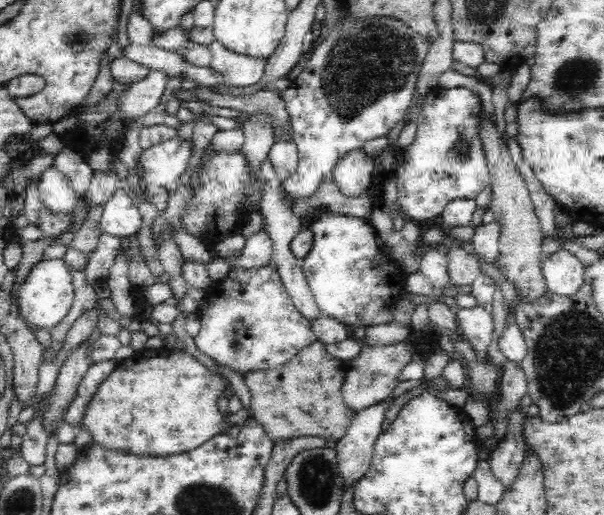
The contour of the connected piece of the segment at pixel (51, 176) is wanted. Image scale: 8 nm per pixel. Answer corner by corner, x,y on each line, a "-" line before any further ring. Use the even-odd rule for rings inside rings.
53,167
44,170
38,178
42,204
53,213
72,213
79,202
77,193
65,181
65,175

